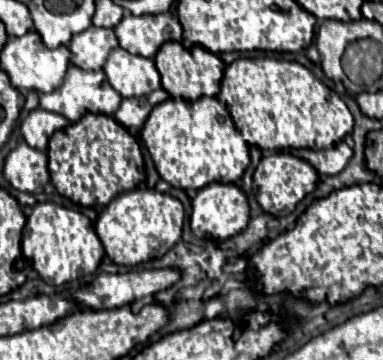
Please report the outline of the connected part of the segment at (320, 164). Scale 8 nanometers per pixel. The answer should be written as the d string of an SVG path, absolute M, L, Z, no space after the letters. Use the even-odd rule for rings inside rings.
M339 142L329 150L303 148L303 150L293 150L293 154L307 160L319 174L335 176L335 174L343 172L343 168L347 166L347 162L353 156L353 150L347 146L347 142Z

